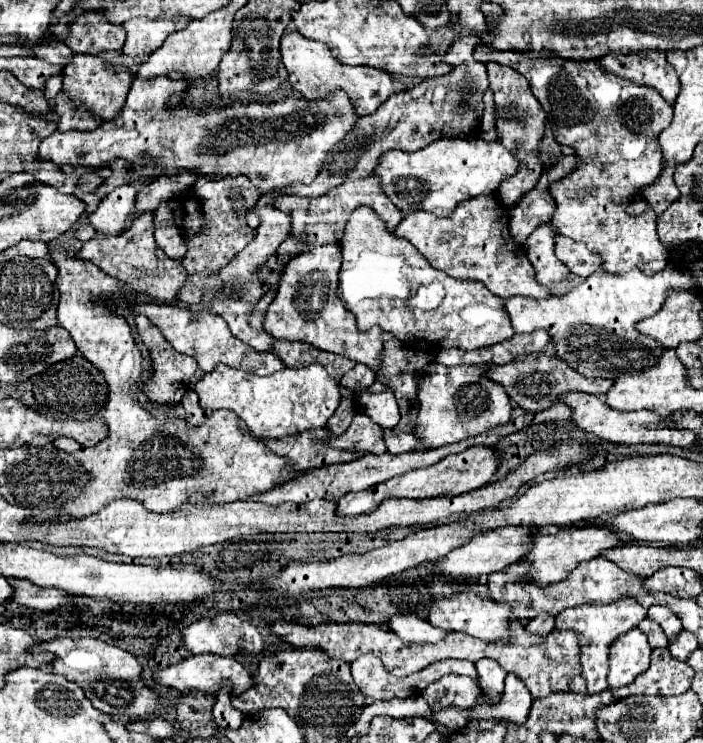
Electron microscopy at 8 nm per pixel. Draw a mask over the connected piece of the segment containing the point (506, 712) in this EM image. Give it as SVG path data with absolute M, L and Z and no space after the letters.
M510 673L506 677L502 701L498 705L486 705L486 703L474 705L474 715L476 719L494 719L494 715L498 715L498 719L508 719L510 723L522 725L528 719L530 705L532 705L532 697L528 689L520 679L516 679Z

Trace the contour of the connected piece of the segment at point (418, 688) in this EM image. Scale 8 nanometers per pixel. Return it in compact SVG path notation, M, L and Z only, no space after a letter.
M362 655L358 657L356 661L352 661L352 677L354 677L354 683L358 685L358 689L362 691L362 695L366 697L366 705L372 705L376 701L390 701L390 699L406 699L406 697L418 697L430 683L438 681L440 677L448 675L448 673L458 673L458 675L468 675L476 681L476 669L474 669L474 663L470 661L462 661L462 659L444 659L444 661L436 661L434 665L428 665L426 669L422 671L416 671L408 677L394 677L384 665L382 661L378 661L378 657L374 655Z

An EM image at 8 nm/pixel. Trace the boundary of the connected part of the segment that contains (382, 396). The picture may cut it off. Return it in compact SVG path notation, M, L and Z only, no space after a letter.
M386 387L382 393L362 393L358 397L358 403L362 411L366 411L366 415L384 429L392 429L400 421L398 403L390 387Z

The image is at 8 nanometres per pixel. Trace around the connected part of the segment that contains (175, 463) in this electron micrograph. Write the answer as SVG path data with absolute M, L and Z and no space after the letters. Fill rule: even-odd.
M62 247L50 249L50 261L54 261L54 265L58 267L58 279L56 279L58 289L60 289L58 323L66 331L70 331L78 351L104 373L108 387L110 387L108 403L104 407L104 421L106 421L106 427L110 427L106 441L100 441L94 447L84 447L70 437L60 437L54 441L54 445L58 449L72 453L84 465L84 469L90 471L90 475L92 475L84 493L72 501L68 501L62 507L64 517L92 515L98 509L106 507L110 501L122 499L122 497L142 501L148 511L164 511L164 509L170 511L172 507L174 509L180 507L186 499L190 499L194 495L202 495L202 493L210 495L210 497L214 495L220 503L228 503L228 501L236 501L236 499L248 499L254 493L266 493L266 491L274 489L274 485L282 485L282 481L292 481L294 477L300 477L304 473L304 471L294 469L292 461L286 461L286 457L278 457L274 451L270 451L250 431L244 431L240 427L240 417L236 417L236 413L218 409L210 417L206 417L202 425L192 427L182 417L154 415L148 409L144 409L144 405L140 401L136 401L136 397L134 397L138 391L142 371L144 371L142 353L132 337L132 331L130 331L130 325L126 323L126 319L116 315L108 307L108 305L112 305L114 293L118 293L118 289L122 289L122 281L102 273L94 263L82 261L80 257L76 257L76 253L70 255ZM90 289L104 289L106 293L96 297L96 295L90 295Z

